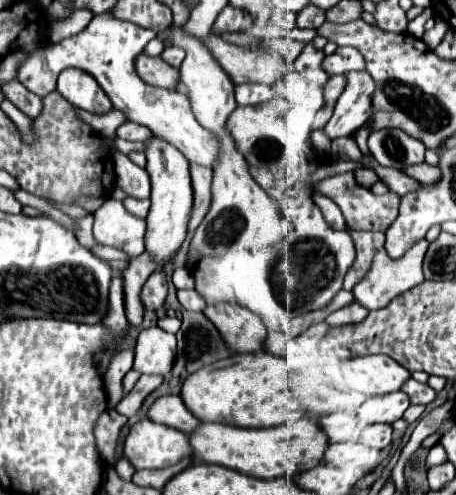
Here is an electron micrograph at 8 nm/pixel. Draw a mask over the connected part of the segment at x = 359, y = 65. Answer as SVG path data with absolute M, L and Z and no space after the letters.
M337 47L335 53L325 55L321 67L327 75L337 75L337 73L353 71L353 69L361 71L361 69L365 69L365 61L363 61L361 53L357 53L357 49L353 49L353 47Z

